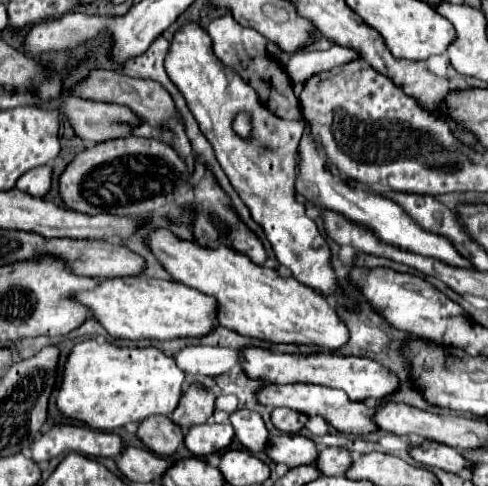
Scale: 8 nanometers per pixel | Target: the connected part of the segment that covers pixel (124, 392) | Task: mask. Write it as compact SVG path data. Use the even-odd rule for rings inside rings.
M92 338L76 344L68 356L56 404L64 416L108 432L154 414L172 414L182 396L182 384L184 372L162 350L154 346L118 348L110 342L98 344Z

